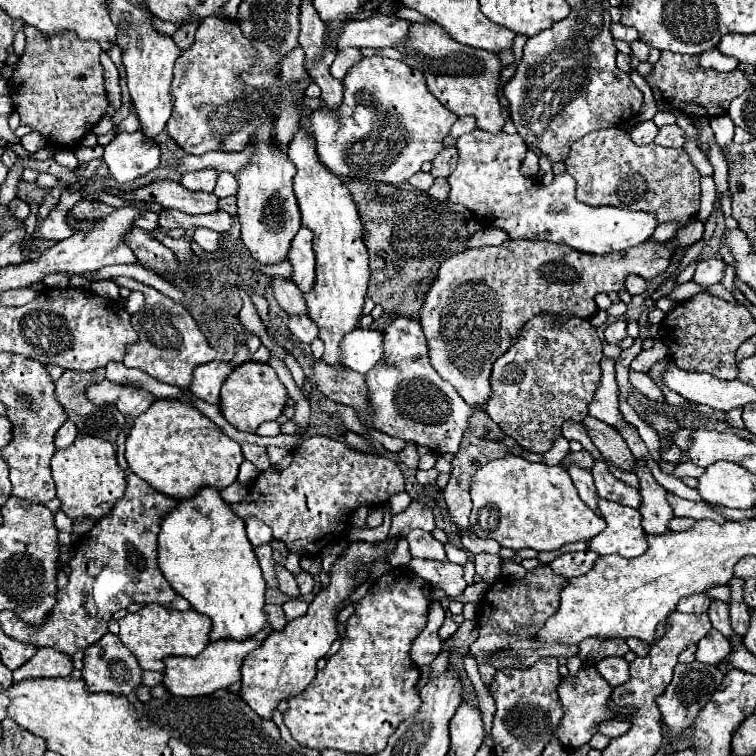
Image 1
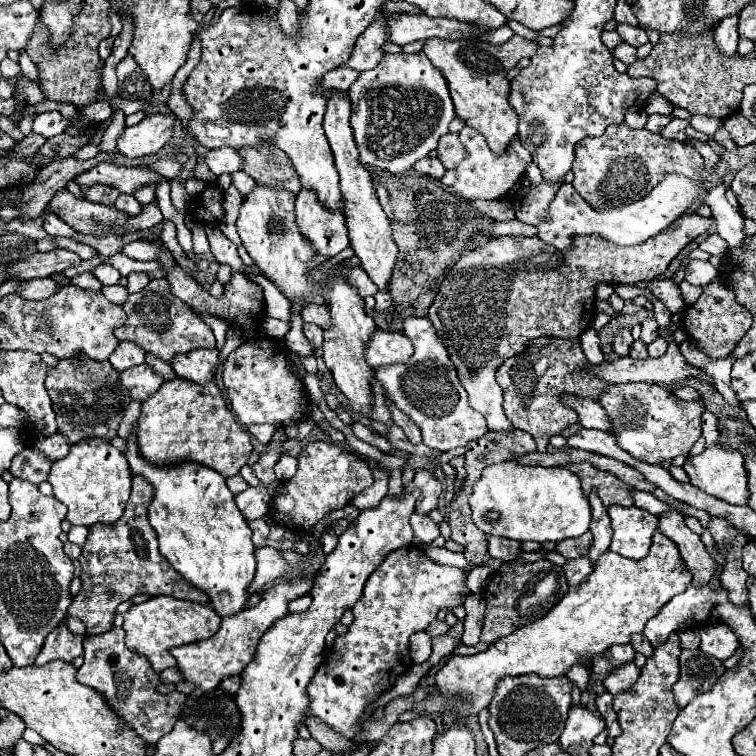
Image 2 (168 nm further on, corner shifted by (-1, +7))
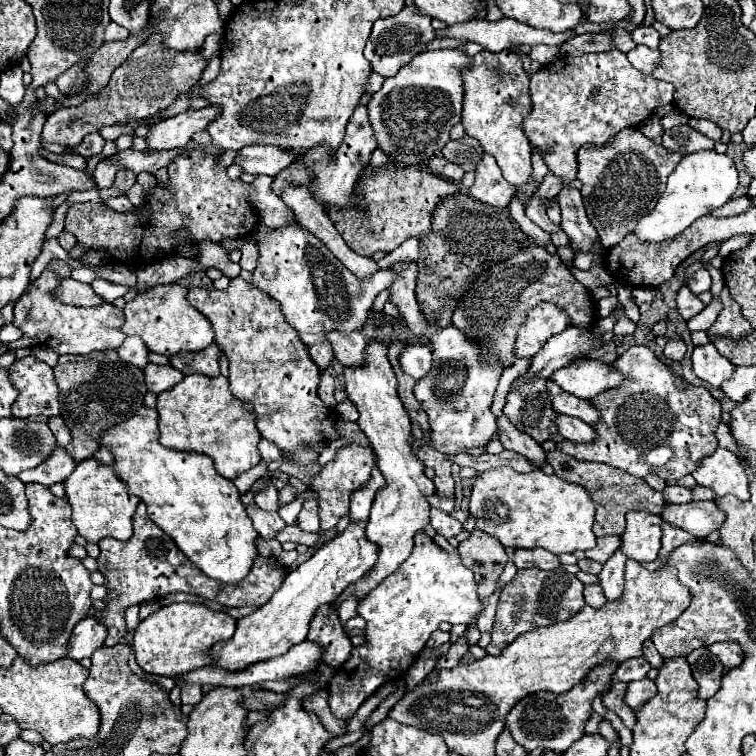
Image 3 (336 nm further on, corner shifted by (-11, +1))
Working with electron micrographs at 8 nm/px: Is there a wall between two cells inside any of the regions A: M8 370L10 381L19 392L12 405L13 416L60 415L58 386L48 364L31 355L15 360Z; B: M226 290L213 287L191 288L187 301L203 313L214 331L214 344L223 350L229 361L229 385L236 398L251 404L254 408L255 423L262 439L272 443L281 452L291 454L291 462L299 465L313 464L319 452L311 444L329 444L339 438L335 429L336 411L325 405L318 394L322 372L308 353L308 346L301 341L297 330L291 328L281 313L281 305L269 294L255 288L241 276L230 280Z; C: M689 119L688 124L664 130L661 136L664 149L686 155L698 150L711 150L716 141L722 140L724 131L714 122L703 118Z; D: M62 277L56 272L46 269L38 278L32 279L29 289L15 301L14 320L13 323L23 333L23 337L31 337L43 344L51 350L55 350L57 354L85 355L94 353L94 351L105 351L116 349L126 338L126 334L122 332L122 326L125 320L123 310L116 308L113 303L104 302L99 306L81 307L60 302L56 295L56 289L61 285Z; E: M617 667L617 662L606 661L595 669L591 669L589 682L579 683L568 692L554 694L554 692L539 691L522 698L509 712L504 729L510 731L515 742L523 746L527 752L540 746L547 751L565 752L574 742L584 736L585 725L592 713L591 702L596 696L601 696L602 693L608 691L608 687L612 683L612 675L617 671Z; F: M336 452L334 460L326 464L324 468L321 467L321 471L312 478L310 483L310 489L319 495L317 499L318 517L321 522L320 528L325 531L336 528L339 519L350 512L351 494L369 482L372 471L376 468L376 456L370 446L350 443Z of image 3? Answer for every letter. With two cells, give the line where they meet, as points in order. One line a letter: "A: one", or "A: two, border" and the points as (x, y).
A: one
B: one
C: two, border (687, 124), (704, 133), (715, 142)
D: one
E: one
F: one

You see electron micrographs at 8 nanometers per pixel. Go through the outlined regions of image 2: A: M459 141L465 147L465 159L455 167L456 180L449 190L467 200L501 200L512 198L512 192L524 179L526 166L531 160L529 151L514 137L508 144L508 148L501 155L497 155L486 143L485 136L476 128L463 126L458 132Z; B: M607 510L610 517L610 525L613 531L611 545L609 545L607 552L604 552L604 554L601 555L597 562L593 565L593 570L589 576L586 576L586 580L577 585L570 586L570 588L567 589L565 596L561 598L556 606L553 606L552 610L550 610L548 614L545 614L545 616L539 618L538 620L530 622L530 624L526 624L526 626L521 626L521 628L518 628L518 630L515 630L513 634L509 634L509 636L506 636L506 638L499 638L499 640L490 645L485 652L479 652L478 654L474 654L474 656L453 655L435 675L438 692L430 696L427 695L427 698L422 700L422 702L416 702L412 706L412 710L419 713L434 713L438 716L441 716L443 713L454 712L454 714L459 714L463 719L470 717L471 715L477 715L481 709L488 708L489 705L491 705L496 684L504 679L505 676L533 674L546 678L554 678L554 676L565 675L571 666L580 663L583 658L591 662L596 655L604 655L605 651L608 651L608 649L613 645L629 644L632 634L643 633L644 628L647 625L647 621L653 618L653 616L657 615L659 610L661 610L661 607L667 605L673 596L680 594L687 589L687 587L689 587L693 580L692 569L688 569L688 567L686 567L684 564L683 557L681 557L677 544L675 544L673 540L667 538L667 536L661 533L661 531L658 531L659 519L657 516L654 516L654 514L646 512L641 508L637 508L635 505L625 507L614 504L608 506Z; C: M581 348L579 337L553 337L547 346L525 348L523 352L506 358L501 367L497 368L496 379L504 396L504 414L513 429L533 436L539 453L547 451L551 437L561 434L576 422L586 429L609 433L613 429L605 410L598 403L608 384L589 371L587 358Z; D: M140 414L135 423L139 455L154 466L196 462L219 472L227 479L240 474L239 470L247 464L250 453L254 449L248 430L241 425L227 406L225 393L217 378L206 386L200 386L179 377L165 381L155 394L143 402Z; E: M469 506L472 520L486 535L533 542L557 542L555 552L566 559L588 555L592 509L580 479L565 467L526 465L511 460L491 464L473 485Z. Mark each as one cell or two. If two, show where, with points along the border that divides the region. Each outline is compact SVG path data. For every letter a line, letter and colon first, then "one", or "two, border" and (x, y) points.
A: one
B: two, border (657, 531), (651, 536), (650, 547), (643, 557), (631, 558), (609, 549)
C: two, border (597, 402), (592, 399), (565, 393), (561, 398), (576, 413), (578, 421)
D: one
E: two, border (588, 531), (572, 537), (557, 542)

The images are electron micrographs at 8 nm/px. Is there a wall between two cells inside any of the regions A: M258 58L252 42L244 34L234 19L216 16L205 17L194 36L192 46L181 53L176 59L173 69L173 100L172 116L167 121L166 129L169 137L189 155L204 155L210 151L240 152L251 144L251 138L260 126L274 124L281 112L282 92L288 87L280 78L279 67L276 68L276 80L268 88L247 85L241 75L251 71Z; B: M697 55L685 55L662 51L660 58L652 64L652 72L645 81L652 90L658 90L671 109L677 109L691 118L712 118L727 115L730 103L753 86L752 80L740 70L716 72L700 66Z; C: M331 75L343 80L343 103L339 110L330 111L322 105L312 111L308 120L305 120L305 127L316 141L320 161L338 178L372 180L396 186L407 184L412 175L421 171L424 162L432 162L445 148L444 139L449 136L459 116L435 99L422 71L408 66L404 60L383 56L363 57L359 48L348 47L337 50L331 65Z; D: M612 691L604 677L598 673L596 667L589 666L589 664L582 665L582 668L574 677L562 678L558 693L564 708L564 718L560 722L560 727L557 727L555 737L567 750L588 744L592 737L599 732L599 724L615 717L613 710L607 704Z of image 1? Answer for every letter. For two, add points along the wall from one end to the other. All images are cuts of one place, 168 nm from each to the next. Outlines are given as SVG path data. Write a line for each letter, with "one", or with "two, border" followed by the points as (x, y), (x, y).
A: one
B: one
C: two, border (363, 58), (352, 68), (343, 79)
D: one

